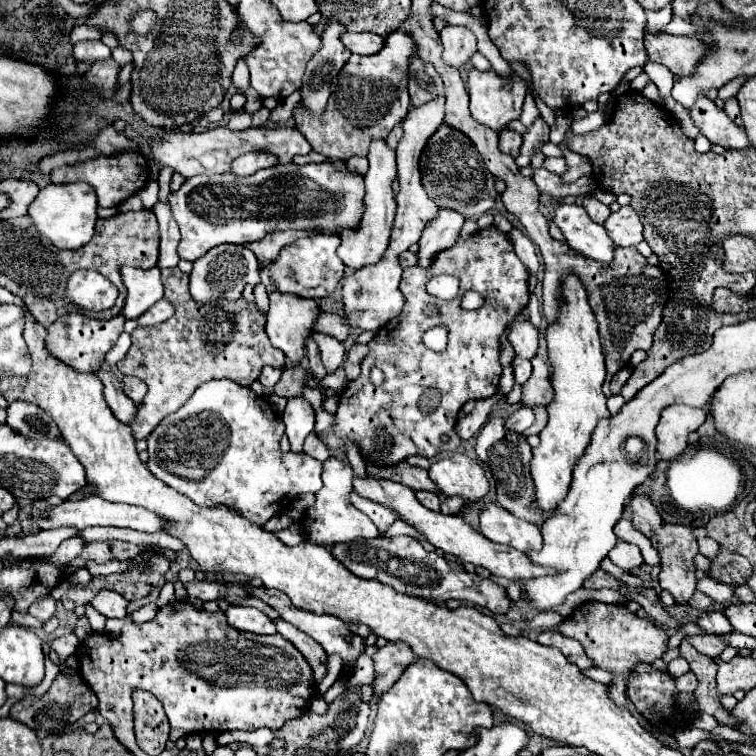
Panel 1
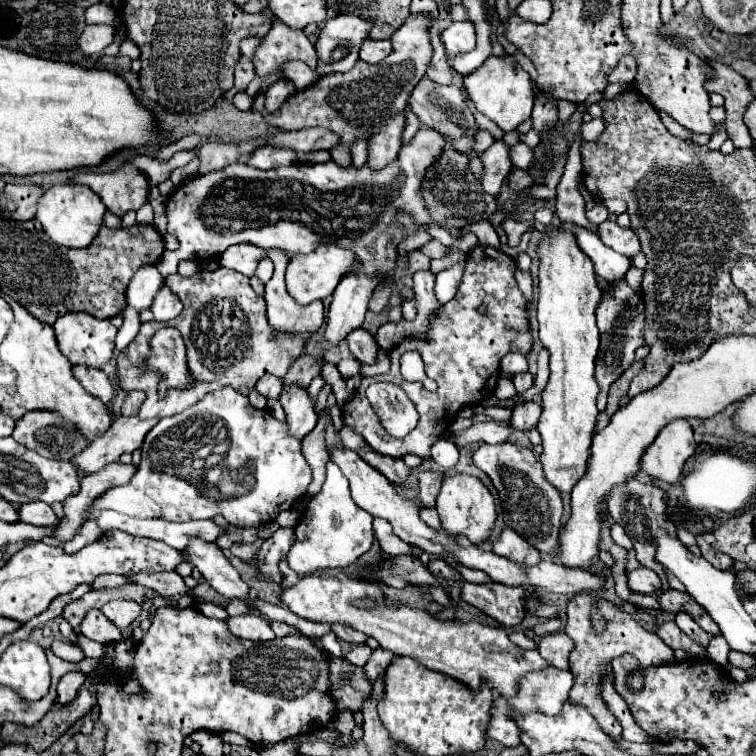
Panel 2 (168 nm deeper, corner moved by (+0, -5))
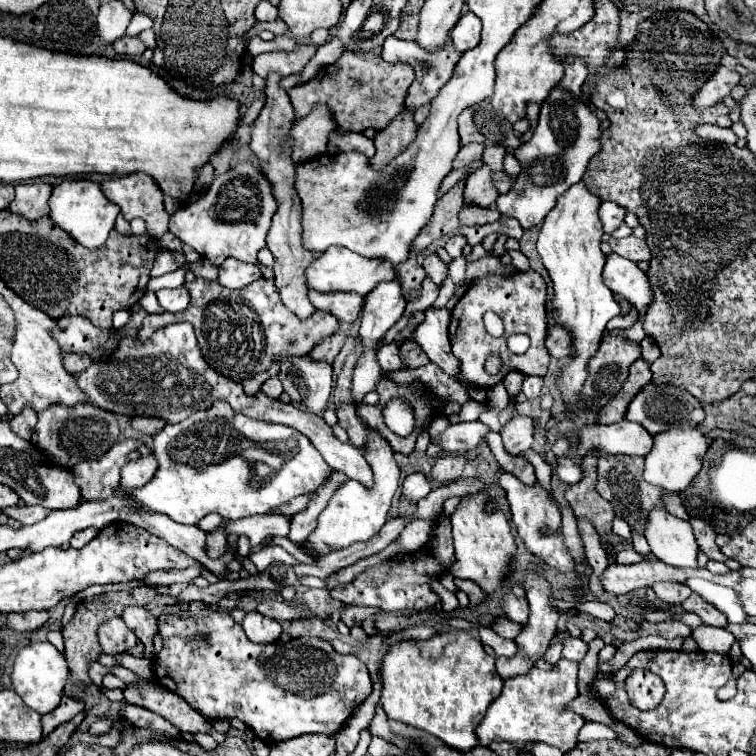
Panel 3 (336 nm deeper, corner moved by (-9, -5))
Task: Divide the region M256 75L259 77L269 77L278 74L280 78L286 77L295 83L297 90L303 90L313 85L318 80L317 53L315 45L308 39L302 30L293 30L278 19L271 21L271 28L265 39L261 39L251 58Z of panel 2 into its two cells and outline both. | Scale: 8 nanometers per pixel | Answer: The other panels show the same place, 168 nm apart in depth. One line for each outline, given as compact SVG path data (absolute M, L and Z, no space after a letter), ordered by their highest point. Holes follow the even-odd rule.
M278 19L271 21L265 39L261 39L251 58L256 75L274 76L289 61L301 61L310 68L317 68L315 45L302 30L293 30Z
M289 61L281 66L279 72L280 78L286 77L295 83L297 90L303 90L313 85L318 80L319 75L316 69L310 68L306 63L301 61Z

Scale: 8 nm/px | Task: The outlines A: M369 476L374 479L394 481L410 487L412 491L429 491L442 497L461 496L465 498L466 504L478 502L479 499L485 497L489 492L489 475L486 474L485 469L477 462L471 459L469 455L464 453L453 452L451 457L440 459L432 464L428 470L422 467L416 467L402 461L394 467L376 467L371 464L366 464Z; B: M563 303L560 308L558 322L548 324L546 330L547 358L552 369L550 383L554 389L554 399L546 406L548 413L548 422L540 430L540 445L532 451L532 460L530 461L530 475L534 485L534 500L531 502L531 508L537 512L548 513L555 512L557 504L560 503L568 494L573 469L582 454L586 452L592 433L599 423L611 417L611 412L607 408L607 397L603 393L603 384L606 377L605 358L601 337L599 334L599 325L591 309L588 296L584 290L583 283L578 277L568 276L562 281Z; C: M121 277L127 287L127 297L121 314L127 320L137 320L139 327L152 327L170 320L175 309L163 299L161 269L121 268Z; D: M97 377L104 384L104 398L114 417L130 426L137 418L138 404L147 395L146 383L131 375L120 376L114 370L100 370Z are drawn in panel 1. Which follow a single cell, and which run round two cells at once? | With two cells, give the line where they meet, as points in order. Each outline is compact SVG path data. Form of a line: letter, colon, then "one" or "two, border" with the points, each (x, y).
A: two, border (427, 470), (429, 478), (442, 495)
B: one
C: two, border (162, 298), (152, 304), (137, 319)
D: two, border (120, 376), (121, 388), (137, 404)

